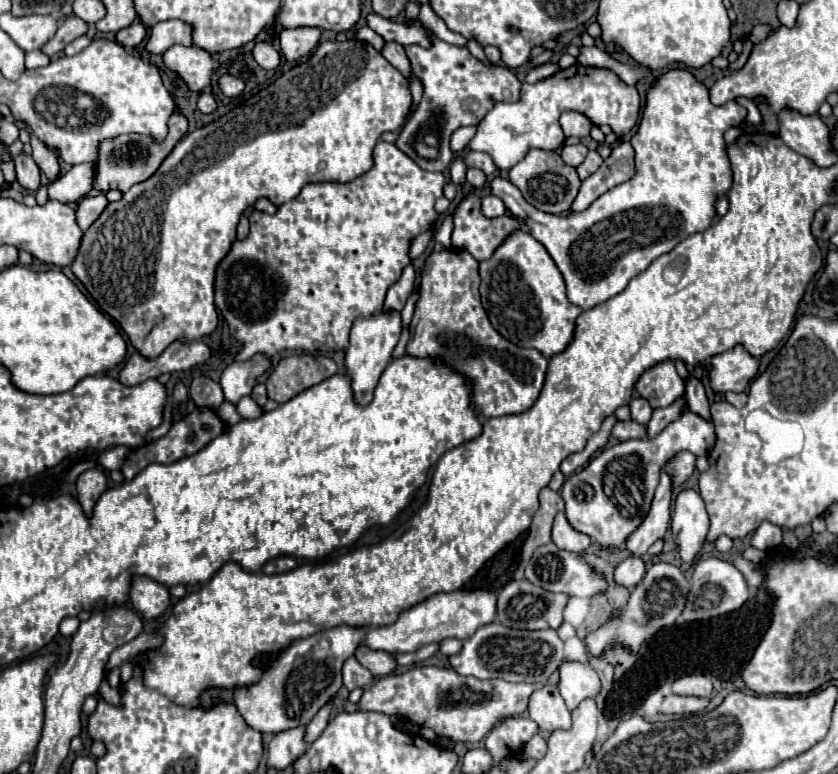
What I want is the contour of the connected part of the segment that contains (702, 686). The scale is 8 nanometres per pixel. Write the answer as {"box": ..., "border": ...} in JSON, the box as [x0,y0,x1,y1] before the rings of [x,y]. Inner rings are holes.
{"box":[673,674,713,698],"border":[[[691,674],[673,681],[673,694],[679,694],[679,696],[709,698],[712,690],[713,680],[709,674]]]}

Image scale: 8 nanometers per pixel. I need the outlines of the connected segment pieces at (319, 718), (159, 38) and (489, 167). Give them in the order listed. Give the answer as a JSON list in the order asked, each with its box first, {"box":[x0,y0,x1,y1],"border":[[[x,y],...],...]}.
[{"box":[305,700,333,744],"border":[[[329,700],[329,704],[325,704],[325,708],[321,708],[321,712],[317,712],[317,716],[307,724],[307,734],[305,734],[307,744],[311,744],[311,742],[323,732],[323,728],[325,728],[327,722],[329,722],[331,708],[333,708],[333,700]]]},{"box":[145,20,191,54],"border":[[[165,20],[151,26],[145,42],[145,52],[163,54],[175,44],[191,46],[191,28],[181,20]]]},{"box":[465,150,497,178],"border":[[[473,150],[467,152],[465,154],[465,164],[469,168],[481,168],[487,174],[487,178],[491,178],[497,172],[497,166],[493,164],[493,158],[487,152],[473,152]]]}]

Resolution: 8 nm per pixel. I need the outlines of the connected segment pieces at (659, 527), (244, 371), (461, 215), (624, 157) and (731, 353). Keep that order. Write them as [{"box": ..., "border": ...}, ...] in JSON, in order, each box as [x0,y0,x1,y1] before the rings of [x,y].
[{"box":[627,470,673,556],"border":[[[663,470],[655,498],[653,498],[653,506],[647,518],[641,522],[635,534],[631,534],[627,540],[627,550],[633,556],[645,556],[647,548],[655,540],[665,536],[671,520],[671,488],[673,488],[673,476]]]},{"box":[221,356,271,404],"border":[[[255,356],[251,362],[233,362],[221,374],[221,388],[227,402],[237,404],[243,396],[249,396],[259,376],[271,368],[269,358]]]},{"box":[451,192,525,260],"border":[[[475,192],[463,196],[459,200],[459,204],[453,210],[453,234],[451,234],[451,244],[453,248],[465,250],[469,252],[475,260],[489,260],[489,256],[493,256],[493,252],[505,242],[505,236],[511,236],[517,228],[525,228],[525,224],[509,214],[503,214],[499,218],[489,220],[483,212],[481,212],[481,196],[477,196]]]},{"box":[569,140,635,214],"border":[[[619,140],[613,146],[611,156],[603,160],[599,170],[595,174],[591,174],[587,180],[581,182],[579,194],[573,200],[573,204],[569,208],[569,214],[583,212],[585,208],[589,208],[589,204],[593,200],[597,200],[601,194],[605,194],[613,186],[627,182],[633,174],[635,174],[633,148],[631,148],[631,144],[627,140],[623,140],[623,142]]]},{"box":[709,344,759,392],"border":[[[739,344],[733,350],[727,350],[723,354],[713,356],[711,364],[713,364],[713,370],[709,372],[709,380],[711,380],[711,388],[715,392],[729,392],[729,390],[731,392],[745,392],[759,370],[759,358],[749,356],[749,352],[745,352],[745,348]]]}]

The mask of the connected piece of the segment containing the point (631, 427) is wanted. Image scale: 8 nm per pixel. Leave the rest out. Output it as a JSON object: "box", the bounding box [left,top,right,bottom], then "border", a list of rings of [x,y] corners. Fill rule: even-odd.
{"box":[613,420,647,440],"border":[[[635,420],[617,422],[613,426],[613,438],[617,440],[631,440],[631,438],[645,438],[645,436],[647,436],[647,428],[643,424],[637,424]]]}

